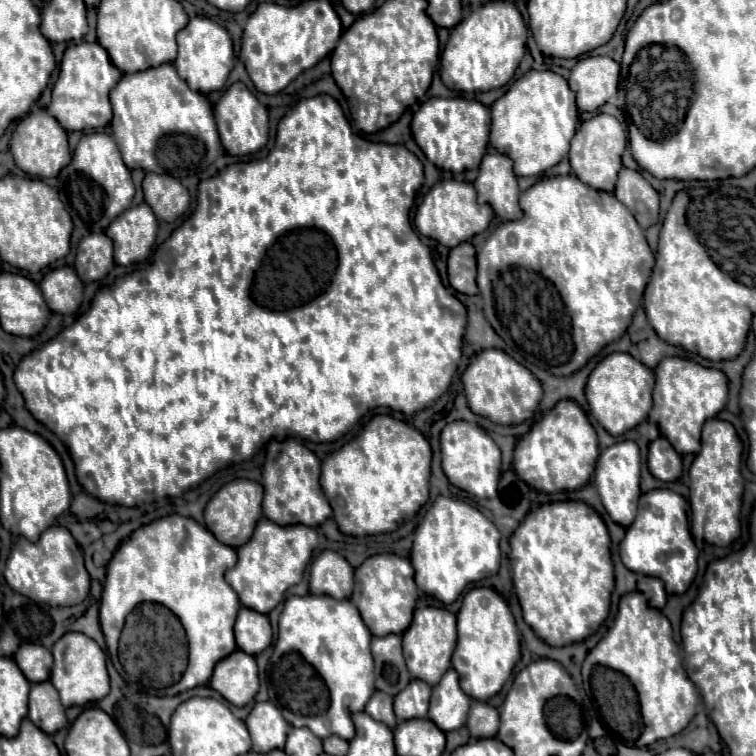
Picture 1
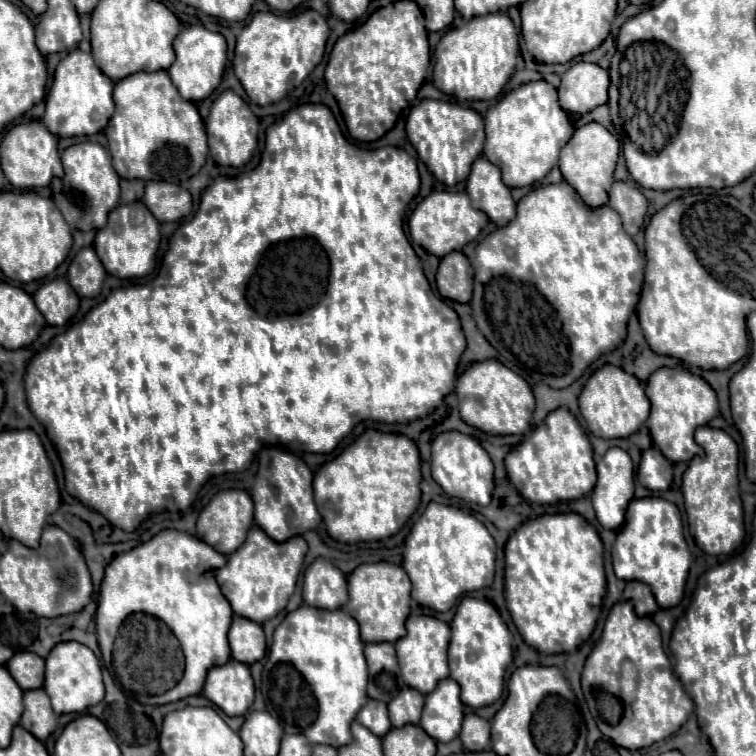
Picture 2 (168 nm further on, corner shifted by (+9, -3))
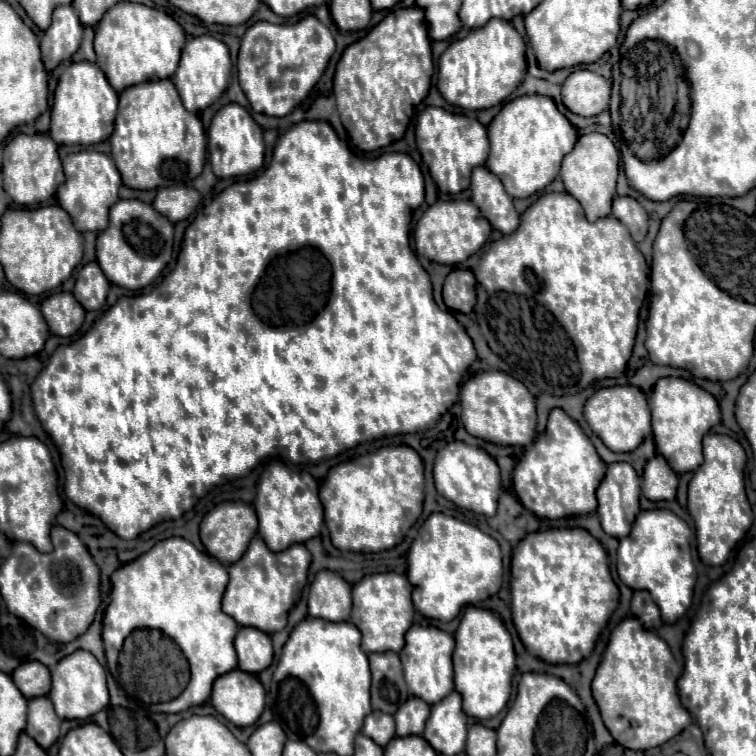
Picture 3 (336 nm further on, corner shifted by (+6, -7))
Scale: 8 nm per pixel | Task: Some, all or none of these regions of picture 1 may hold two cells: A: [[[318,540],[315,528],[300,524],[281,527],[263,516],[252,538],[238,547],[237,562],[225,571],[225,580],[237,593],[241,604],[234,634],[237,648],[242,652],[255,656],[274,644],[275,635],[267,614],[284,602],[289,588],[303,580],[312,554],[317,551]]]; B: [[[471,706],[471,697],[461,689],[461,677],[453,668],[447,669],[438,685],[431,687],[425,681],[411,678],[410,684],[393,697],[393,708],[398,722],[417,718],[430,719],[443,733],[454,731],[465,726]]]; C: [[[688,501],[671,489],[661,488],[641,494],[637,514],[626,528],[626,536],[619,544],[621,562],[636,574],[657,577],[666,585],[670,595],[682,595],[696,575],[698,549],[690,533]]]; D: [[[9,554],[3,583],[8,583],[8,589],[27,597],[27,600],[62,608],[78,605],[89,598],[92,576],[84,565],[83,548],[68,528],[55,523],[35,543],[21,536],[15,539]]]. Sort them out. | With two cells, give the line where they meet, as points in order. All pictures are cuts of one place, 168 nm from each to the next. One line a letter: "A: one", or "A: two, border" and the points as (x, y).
A: two, border (241, 606), (252, 608), (266, 615)
B: two, border (432, 687), (428, 701), (427, 717)
C: one
D: one

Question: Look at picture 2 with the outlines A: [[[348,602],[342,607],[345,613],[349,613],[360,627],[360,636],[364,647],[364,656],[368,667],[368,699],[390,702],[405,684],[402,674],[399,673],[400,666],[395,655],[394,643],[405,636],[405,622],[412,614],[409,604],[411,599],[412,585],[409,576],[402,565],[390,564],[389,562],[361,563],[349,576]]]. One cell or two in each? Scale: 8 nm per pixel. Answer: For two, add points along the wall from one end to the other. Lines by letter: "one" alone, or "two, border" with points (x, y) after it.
A: two, border (366, 643), (373, 641), (391, 641), (393, 643)

